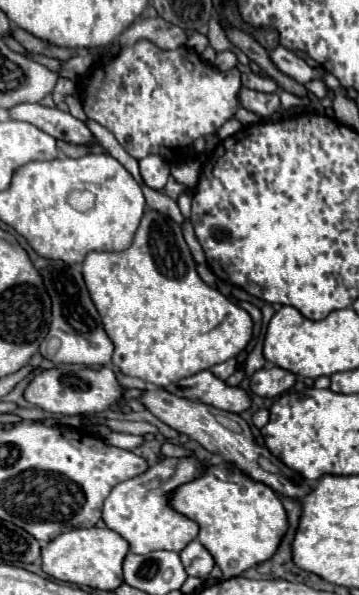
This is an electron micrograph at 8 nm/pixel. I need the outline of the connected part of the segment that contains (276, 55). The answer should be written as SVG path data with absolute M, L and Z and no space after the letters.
M277 46L271 50L271 60L277 64L277 68L295 78L301 84L307 84L311 80L323 78L323 68L321 66L309 66L305 60L301 60L299 56L295 56L291 50L287 50L285 46Z

